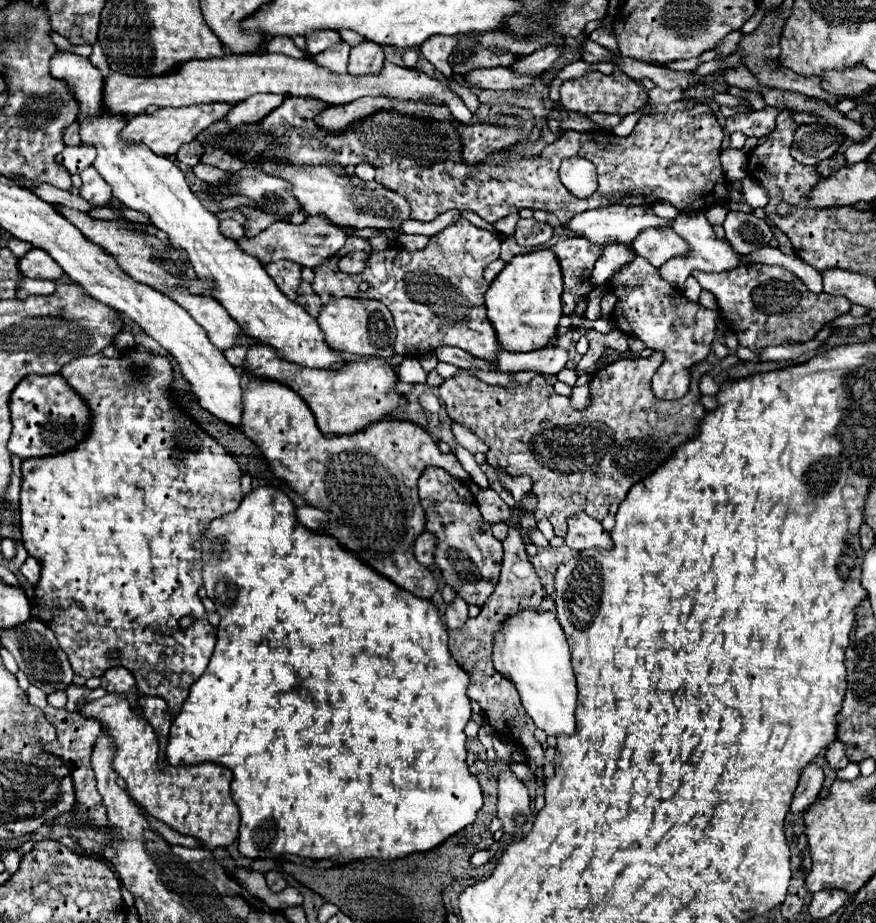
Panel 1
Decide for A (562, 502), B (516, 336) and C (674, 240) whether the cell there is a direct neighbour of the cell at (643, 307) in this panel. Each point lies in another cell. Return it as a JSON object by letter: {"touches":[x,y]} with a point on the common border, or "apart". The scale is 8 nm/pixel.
{"A":{"touches":[659,367]},"B":"apart","C":{"touches":[648,262]}}

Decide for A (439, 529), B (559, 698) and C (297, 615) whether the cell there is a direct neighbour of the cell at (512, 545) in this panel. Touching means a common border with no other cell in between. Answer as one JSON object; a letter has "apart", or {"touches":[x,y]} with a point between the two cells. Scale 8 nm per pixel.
{"A":{"touches":[499,575]},"B":{"touches":[503,675]},"C":{"touches":[458,664]}}

